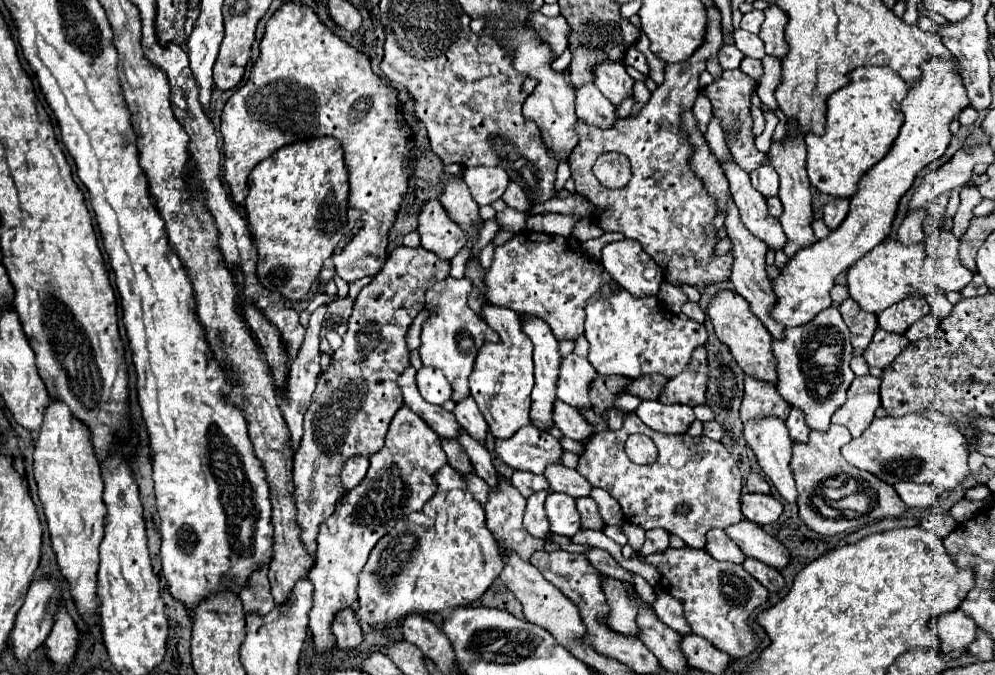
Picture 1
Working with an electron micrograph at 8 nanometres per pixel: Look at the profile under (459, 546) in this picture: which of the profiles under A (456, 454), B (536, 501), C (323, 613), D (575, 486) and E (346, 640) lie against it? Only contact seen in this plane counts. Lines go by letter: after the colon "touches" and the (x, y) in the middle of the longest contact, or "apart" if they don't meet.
A: touches (455, 469)
B: apart
C: touches (398, 524)
D: apart
E: touches (356, 617)

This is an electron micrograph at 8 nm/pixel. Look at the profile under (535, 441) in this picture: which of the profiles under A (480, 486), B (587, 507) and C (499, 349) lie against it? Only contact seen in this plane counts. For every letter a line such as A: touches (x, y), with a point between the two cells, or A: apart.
A: apart
B: apart
C: touches (514, 433)

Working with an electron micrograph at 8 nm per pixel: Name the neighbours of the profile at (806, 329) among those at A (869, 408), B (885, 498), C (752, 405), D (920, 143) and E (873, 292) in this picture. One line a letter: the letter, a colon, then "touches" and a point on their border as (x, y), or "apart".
A: touches (844, 401)
B: touches (821, 429)
C: touches (782, 397)
D: touches (809, 320)
E: apart

